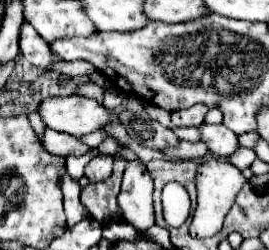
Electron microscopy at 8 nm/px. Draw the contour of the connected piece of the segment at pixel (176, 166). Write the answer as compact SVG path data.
M149 161L147 163L147 171L151 173L151 177L155 181L153 205L155 205L157 223L161 227L165 225L163 223L163 215L161 215L161 189L169 181L177 181L189 191L191 203L193 203L193 209L195 209L195 171L197 171L197 163L195 161Z

